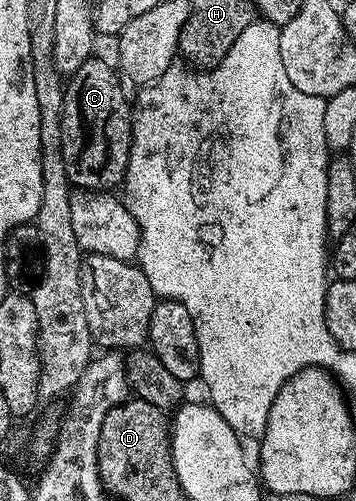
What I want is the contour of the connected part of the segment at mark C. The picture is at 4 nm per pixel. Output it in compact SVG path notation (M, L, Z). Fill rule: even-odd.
M98 58L86 60L81 70L70 76L65 84L61 150L67 177L79 190L105 192L118 189L127 173L133 108L129 100L127 104L120 73L112 65L111 68Z

